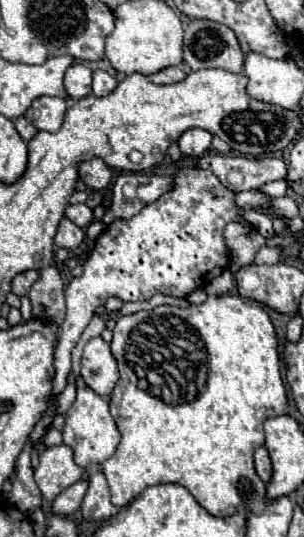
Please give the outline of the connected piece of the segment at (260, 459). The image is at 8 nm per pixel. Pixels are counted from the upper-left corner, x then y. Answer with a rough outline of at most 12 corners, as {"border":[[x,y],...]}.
{"border":[[265,447],[255,451],[257,475],[269,483],[273,475]]}

